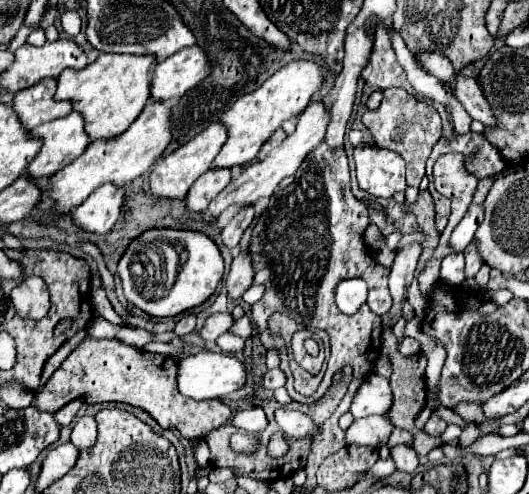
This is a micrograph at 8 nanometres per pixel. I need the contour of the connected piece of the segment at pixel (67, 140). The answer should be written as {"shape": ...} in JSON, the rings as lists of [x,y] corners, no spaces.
{"shape":[[[76,113],[38,125],[30,135],[42,139],[40,151],[26,167],[26,175],[30,175],[34,181],[54,175],[88,147],[88,135],[84,135],[84,119]]]}

